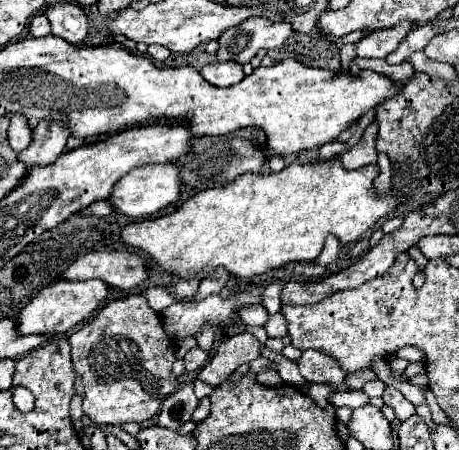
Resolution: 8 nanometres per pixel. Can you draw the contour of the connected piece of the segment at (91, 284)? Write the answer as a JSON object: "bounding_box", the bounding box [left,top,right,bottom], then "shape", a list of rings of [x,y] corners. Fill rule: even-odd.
{"bounding_box":[18,280,110,334],"shape":[[[60,280],[48,288],[44,288],[18,316],[18,330],[22,334],[64,334],[76,328],[80,322],[88,320],[106,300],[110,288],[102,280],[86,280],[86,282],[66,282]]]}

